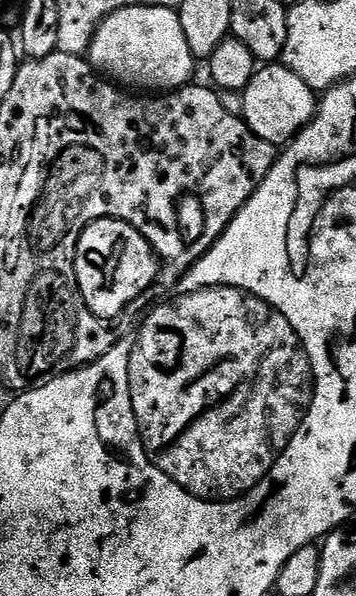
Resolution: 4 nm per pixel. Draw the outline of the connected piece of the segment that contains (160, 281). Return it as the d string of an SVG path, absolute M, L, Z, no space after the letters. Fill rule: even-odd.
M101 216L101 220L93 220L81 232L81 240L75 249L75 275L80 284L90 280L90 270L95 270L99 278L107 278L112 274L112 282L99 282L85 290L83 299L89 309L98 318L112 320L126 306L134 304L138 298L143 298L151 289L165 288L165 266L151 256L145 242L129 228L129 224L121 224L117 216ZM96 269L96 270L95 270ZM123 274L123 279L119 279Z

